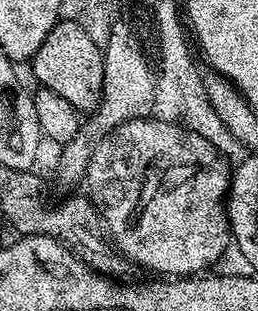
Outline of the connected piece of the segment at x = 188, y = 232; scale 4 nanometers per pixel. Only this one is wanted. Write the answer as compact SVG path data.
M153 118L118 125L94 150L86 175L86 195L100 212L107 235L125 260L164 278L192 278L217 265L230 243L226 197L230 164L206 138L180 124Z

